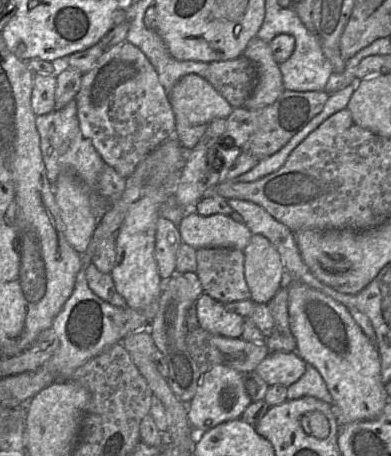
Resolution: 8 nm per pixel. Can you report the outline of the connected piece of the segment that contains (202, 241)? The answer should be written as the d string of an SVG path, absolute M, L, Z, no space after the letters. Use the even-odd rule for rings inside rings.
M188 213L179 225L182 242L200 248L234 248L244 251L252 237L250 229L235 222L230 215L202 216Z

